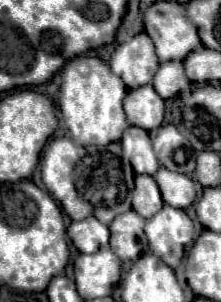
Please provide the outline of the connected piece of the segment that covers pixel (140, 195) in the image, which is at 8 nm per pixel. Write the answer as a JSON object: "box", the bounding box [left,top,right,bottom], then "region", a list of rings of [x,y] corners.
{"box":[132,174,164,218],"region":[[[148,174],[136,176],[136,188],[132,196],[132,208],[142,216],[142,218],[152,218],[160,208],[164,206],[160,190],[156,186],[156,180]]]}

